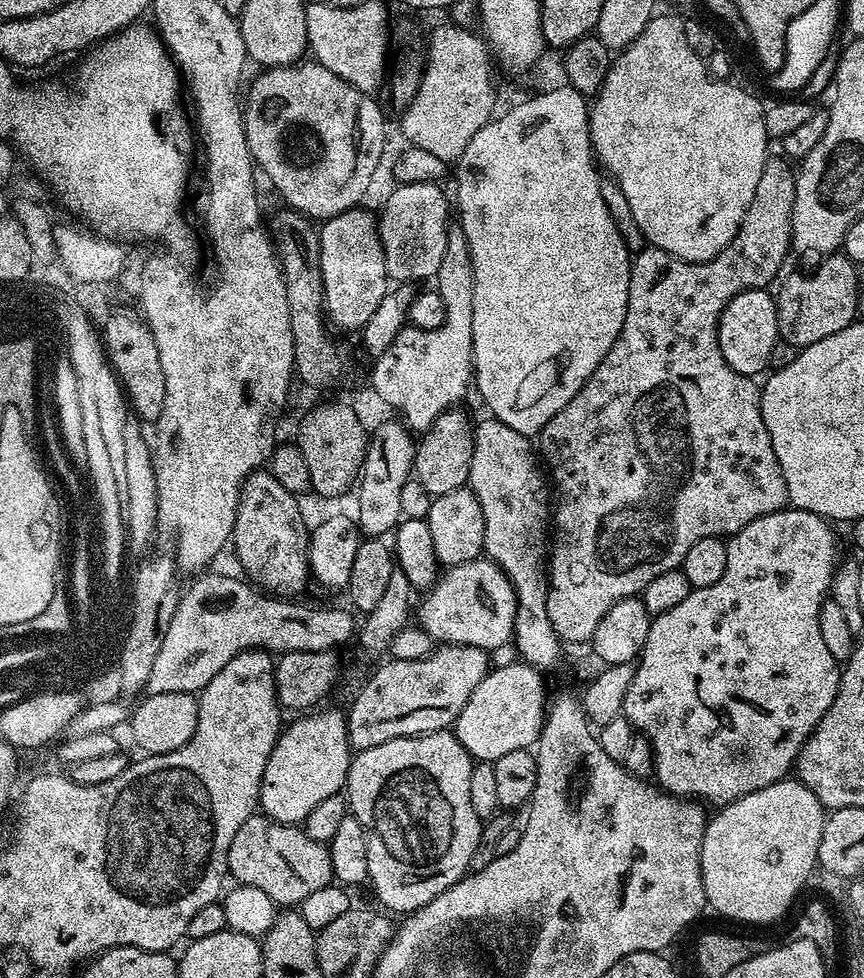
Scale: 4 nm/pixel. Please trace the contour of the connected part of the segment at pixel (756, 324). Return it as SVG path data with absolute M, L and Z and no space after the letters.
M762 288L738 294L720 315L718 342L722 358L726 358L726 362L743 376L759 377L759 372L769 367L770 350L774 350L779 334L775 295Z

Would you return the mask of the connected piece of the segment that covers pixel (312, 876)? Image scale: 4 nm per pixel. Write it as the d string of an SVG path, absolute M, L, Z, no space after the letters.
M263 814L246 818L234 834L228 851L228 876L236 884L258 886L277 906L299 906L314 890L322 890L334 880L327 844L314 842L303 827L278 824Z

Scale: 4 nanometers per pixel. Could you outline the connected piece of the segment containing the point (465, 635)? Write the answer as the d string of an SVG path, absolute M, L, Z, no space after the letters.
M487 558L453 564L448 572L439 577L432 587L427 589L424 601L419 601L414 616L419 627L432 636L433 641L440 644L460 644L474 646L487 652L494 652L508 645L516 631L516 589L508 581L508 575L494 561Z

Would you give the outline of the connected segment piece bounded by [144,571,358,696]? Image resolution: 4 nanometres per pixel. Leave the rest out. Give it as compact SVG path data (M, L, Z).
M211 572L197 575L193 579L196 581L189 588L187 585L181 595L174 618L170 618L170 626L166 629L166 638L162 638L164 648L154 657L150 678L144 684L147 695L199 694L210 678L240 652L330 652L357 635L357 617L347 607L311 608L288 598L261 595L247 579Z

